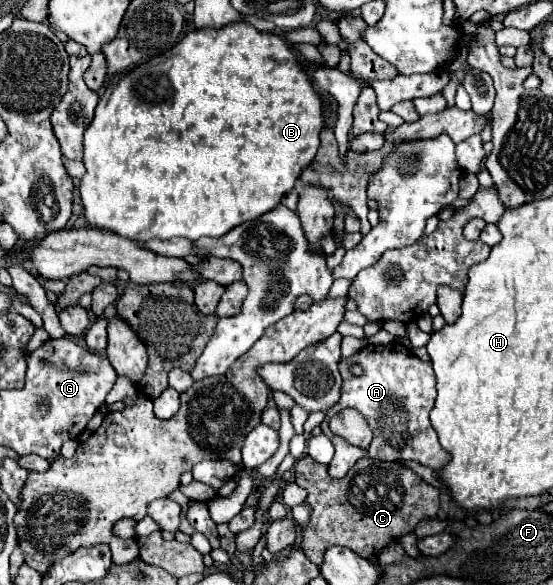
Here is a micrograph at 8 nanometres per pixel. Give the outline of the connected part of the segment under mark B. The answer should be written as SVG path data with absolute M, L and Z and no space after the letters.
M236 23L224 25L222 29L196 29L184 35L184 39L172 47L164 57L152 59L142 63L126 73L116 83L106 81L106 93L100 97L96 107L96 115L90 127L84 133L84 165L86 173L80 179L80 197L86 211L86 221L90 227L98 227L104 231L112 231L120 237L146 243L152 239L172 239L172 237L186 237L186 239L200 239L200 237L222 237L230 229L254 221L264 211L274 209L282 195L290 193L300 171L314 159L318 145L320 145L320 129L324 123L322 115L322 99L318 91L308 81L294 49L274 33L262 33L254 29L250 23Z

